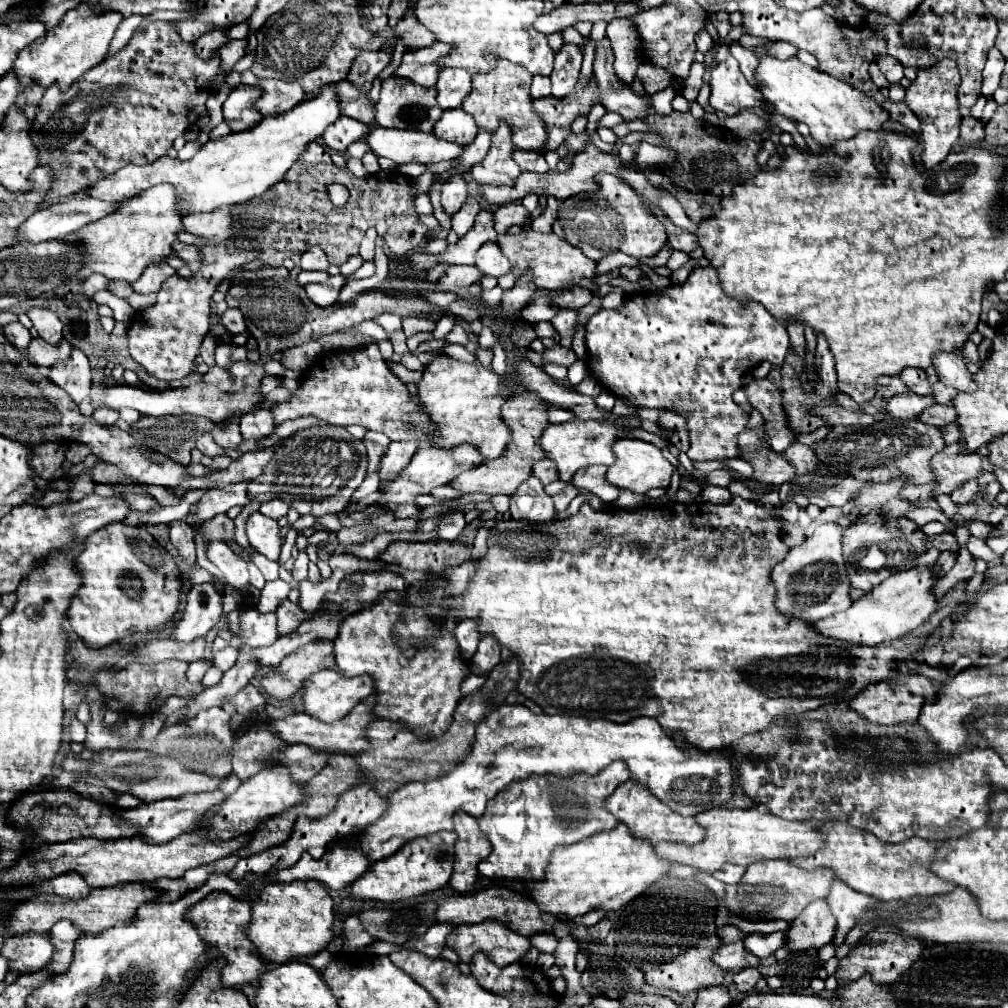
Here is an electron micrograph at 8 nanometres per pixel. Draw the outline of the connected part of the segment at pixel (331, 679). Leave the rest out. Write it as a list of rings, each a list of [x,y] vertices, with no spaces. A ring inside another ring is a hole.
[[[319,670],[319,674],[311,674],[307,682],[303,682],[303,712],[311,714],[319,722],[337,722],[343,718],[355,704],[373,694],[373,680],[365,676],[345,678],[335,670]]]

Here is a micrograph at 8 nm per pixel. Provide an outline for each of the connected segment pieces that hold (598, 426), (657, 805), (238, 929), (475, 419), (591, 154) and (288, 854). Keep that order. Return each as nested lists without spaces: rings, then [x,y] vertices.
[[[627,416],[627,418],[619,418],[619,424],[611,424],[611,422],[595,422],[595,420],[571,420],[571,422],[563,422],[563,424],[551,424],[547,426],[547,430],[541,436],[541,448],[547,454],[549,460],[555,462],[557,470],[559,470],[559,480],[561,482],[571,482],[573,474],[579,468],[585,466],[593,466],[593,464],[603,464],[603,466],[611,466],[613,460],[613,452],[611,446],[617,440],[617,432],[619,430],[635,430],[641,428],[641,420],[637,416]]]
[[[633,780],[623,782],[607,800],[605,800],[605,808],[621,822],[625,824],[631,834],[635,834],[635,838],[639,840],[647,840],[651,844],[655,842],[683,842],[683,844],[697,844],[703,840],[705,830],[695,822],[693,816],[681,816],[677,812],[673,812],[669,806],[665,806],[663,802],[659,802],[649,790],[645,790],[643,786],[639,786]]]
[[[221,890],[219,892],[211,892],[211,896],[203,898],[203,902],[197,902],[197,906],[187,912],[187,922],[197,926],[199,936],[209,946],[217,948],[227,960],[225,968],[221,970],[223,986],[241,988],[241,984],[257,982],[259,976],[263,974],[263,970],[261,970],[263,960],[261,960],[261,956],[257,956],[253,952],[253,946],[247,940],[245,928],[247,928],[249,918],[251,918],[251,904],[243,902],[243,898],[235,898],[233,894],[227,894],[227,892],[221,892]]]
[[[435,358],[423,372],[419,380],[417,400],[423,412],[429,414],[435,424],[431,446],[455,448],[459,444],[471,444],[481,450],[485,460],[499,458],[505,452],[511,432],[501,420],[501,406],[505,398],[501,396],[507,388],[515,388],[515,378],[499,378],[493,370],[485,370],[481,364],[465,364],[453,358]]]
[[[589,142],[587,150],[585,150],[583,154],[577,154],[577,156],[573,158],[573,164],[571,164],[569,170],[565,170],[565,172],[549,170],[547,174],[521,172],[521,176],[515,180],[513,186],[501,186],[501,188],[499,188],[499,186],[485,186],[483,198],[487,200],[487,204],[493,204],[493,206],[501,206],[501,204],[509,204],[509,202],[523,200],[527,194],[553,196],[553,198],[557,198],[557,200],[565,200],[565,198],[575,196],[575,194],[581,194],[581,192],[593,192],[593,190],[597,190],[597,184],[595,184],[595,180],[593,180],[595,174],[599,174],[599,172],[609,172],[609,174],[619,176],[623,166],[633,170],[633,164],[631,164],[631,162],[623,162],[619,156],[611,156],[611,154],[599,152],[599,150]]]
[[[367,784],[353,786],[351,790],[347,790],[347,792],[343,792],[339,796],[335,808],[327,816],[323,816],[323,818],[299,816],[297,822],[295,822],[293,836],[287,842],[283,842],[283,846],[275,846],[275,848],[265,850],[261,854],[255,854],[255,856],[249,856],[249,858],[241,858],[229,876],[239,880],[239,878],[243,878],[243,874],[269,874],[275,866],[293,866],[301,858],[303,852],[309,852],[315,860],[319,860],[327,852],[327,846],[331,846],[331,842],[335,842],[339,838],[347,838],[347,836],[359,834],[365,826],[369,826],[381,814],[385,814],[383,812],[385,808],[387,808],[385,798],[381,798],[371,786],[367,786]]]

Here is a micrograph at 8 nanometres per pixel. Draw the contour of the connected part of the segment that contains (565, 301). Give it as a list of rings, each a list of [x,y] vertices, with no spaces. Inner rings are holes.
[[[571,286],[571,290],[563,290],[563,294],[551,294],[551,304],[555,308],[569,308],[569,310],[579,310],[587,302],[591,302],[593,292],[581,286]]]

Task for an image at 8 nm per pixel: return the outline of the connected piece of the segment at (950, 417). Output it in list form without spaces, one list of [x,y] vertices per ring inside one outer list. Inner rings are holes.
[[[933,404],[919,414],[919,420],[923,424],[943,428],[943,426],[955,422],[955,408],[951,404]]]

